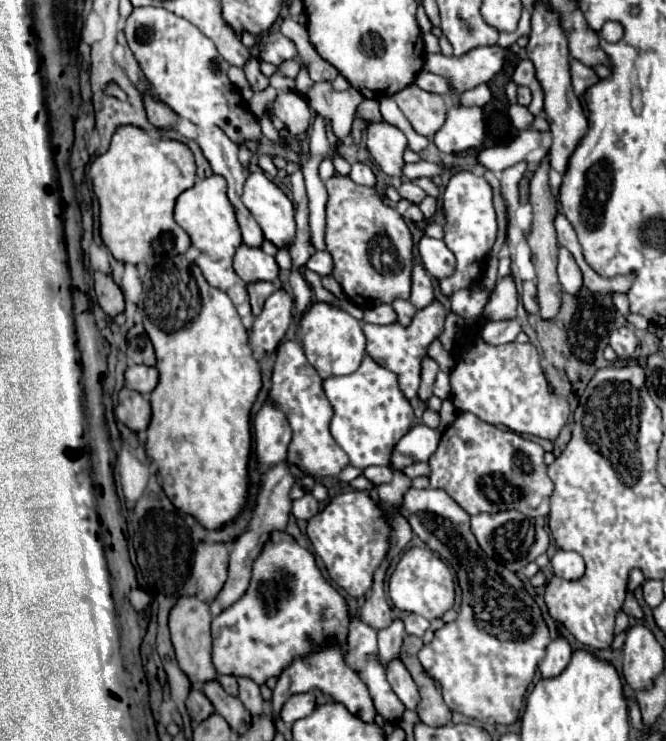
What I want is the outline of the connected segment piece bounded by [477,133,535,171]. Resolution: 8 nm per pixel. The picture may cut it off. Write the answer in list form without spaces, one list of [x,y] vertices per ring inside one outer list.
[[[517,135],[511,143],[499,145],[499,147],[489,147],[483,149],[477,155],[477,163],[483,165],[485,169],[491,171],[503,171],[527,157],[527,153],[535,151],[533,149],[533,135]]]

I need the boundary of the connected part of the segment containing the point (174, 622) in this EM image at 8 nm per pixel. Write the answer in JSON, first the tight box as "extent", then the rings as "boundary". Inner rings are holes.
{"extent":[169,595,217,687],"boundary":[[[195,595],[193,597],[181,597],[177,601],[177,605],[171,609],[169,615],[169,629],[171,629],[171,641],[175,647],[175,655],[177,655],[177,663],[183,669],[183,673],[187,673],[189,681],[195,687],[201,687],[207,681],[217,679],[217,671],[211,663],[211,613],[209,613],[209,605],[199,601]]]}

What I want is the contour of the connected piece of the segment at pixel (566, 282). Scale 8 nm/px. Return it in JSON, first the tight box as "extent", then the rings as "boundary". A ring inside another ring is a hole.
{"extent":[557,247,583,293],"boundary":[[[565,247],[559,249],[559,267],[557,267],[557,273],[559,273],[559,283],[561,283],[565,293],[579,293],[579,289],[583,287],[581,269],[577,267],[573,255]]]}

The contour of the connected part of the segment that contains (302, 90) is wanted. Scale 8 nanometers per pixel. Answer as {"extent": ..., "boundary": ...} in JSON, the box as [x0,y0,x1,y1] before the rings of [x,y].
{"extent":[295,69,313,95],"boundary":[[[301,69],[301,71],[299,71],[299,75],[297,75],[297,79],[295,79],[295,91],[297,91],[299,95],[307,95],[307,93],[309,93],[309,89],[311,89],[311,85],[313,85],[313,81],[309,79],[307,71],[305,71],[305,69]]]}

